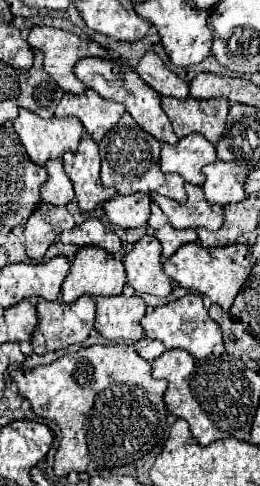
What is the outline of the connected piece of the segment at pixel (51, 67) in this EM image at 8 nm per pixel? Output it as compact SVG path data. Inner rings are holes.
M36 26L30 30L28 34L28 44L34 50L40 50L44 54L44 70L60 84L60 88L64 92L72 92L72 94L84 94L86 86L76 78L74 74L74 64L82 58L104 58L104 60L116 60L118 54L112 50L104 50L102 46L98 46L96 42L88 42L88 40L80 40L76 34L66 32L66 30L58 30L58 28L46 28L46 26Z

